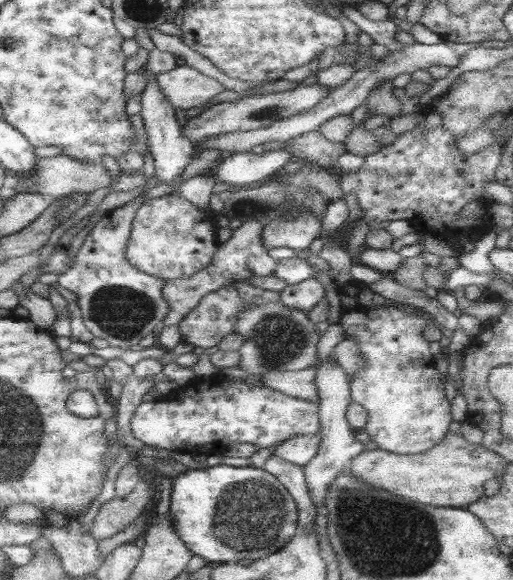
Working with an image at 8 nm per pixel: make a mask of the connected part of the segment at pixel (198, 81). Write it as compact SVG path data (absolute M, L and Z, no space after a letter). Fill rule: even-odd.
M187 65L156 74L154 79L169 106L178 114L206 104L207 100L224 90L222 84Z

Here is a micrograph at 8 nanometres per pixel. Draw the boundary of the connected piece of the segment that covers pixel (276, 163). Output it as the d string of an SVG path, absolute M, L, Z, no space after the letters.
M285 147L259 154L237 152L220 159L208 175L214 182L225 182L233 186L256 186L274 177L289 160L293 160L293 157Z

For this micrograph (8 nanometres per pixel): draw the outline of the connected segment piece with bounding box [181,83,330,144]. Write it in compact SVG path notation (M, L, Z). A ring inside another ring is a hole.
M314 83L305 86L298 85L291 90L283 92L239 97L233 102L222 102L211 105L201 112L199 116L187 121L185 126L181 128L181 133L195 144L207 137L215 137L217 135L236 131L253 131L267 127L276 121L289 118L289 116L307 111L318 102L321 102L329 93L329 89Z

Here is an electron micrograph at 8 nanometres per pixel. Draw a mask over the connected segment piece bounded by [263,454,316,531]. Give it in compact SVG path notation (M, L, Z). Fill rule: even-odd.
M271 454L263 464L263 471L275 477L285 488L297 508L296 526L301 531L307 529L316 511L313 510L313 504L307 494L302 468L297 468L295 464L289 464L285 460L281 461Z

